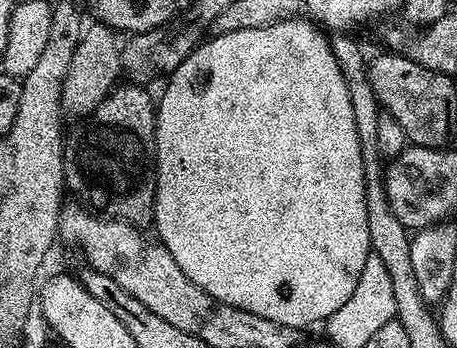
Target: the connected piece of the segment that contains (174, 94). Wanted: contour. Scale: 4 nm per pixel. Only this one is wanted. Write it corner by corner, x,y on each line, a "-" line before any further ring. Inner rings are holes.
287,18
277,20
273,24
264,24
259,28
236,30
223,36
215,35
213,37
214,40
208,41
209,39
207,39
205,42
199,43
194,51
184,58
184,62
180,62
177,70
169,73
168,81
170,80
170,85
163,90
162,101
160,99
157,101
156,119
154,121
154,219
152,227
158,231
156,233
157,239
168,250
168,254
172,254
172,258
176,258
176,266
180,266
182,273
193,284
200,286
200,290
212,294
212,298
216,298
228,306
236,306
245,312
260,314
260,318
268,318
277,324
306,330
309,329
309,324
319,323
318,325
321,325
329,320
332,314
336,314
336,310
340,310
340,306
344,306
344,302
348,302
348,298
352,298
352,290
356,290
356,282
360,282
360,274
364,270
364,262
372,254
372,249
370,235
368,234
368,210
366,209
367,185
365,183
362,184
361,162
354,160
356,129
354,127
354,111
350,101
350,87
347,86
344,74
338,65
331,37
317,23
311,22
309,19
306,19
307,21
298,19

